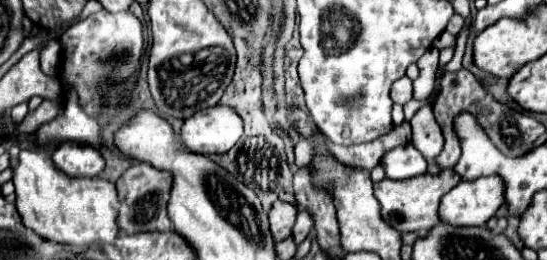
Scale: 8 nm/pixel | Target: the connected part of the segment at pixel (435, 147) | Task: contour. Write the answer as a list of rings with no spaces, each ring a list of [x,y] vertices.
[[[423,105],[411,119],[411,127],[413,127],[413,137],[411,143],[415,149],[419,149],[423,153],[423,157],[429,163],[429,173],[439,173],[441,169],[435,165],[435,157],[441,153],[443,149],[443,135],[441,129],[433,117],[431,107]]]

